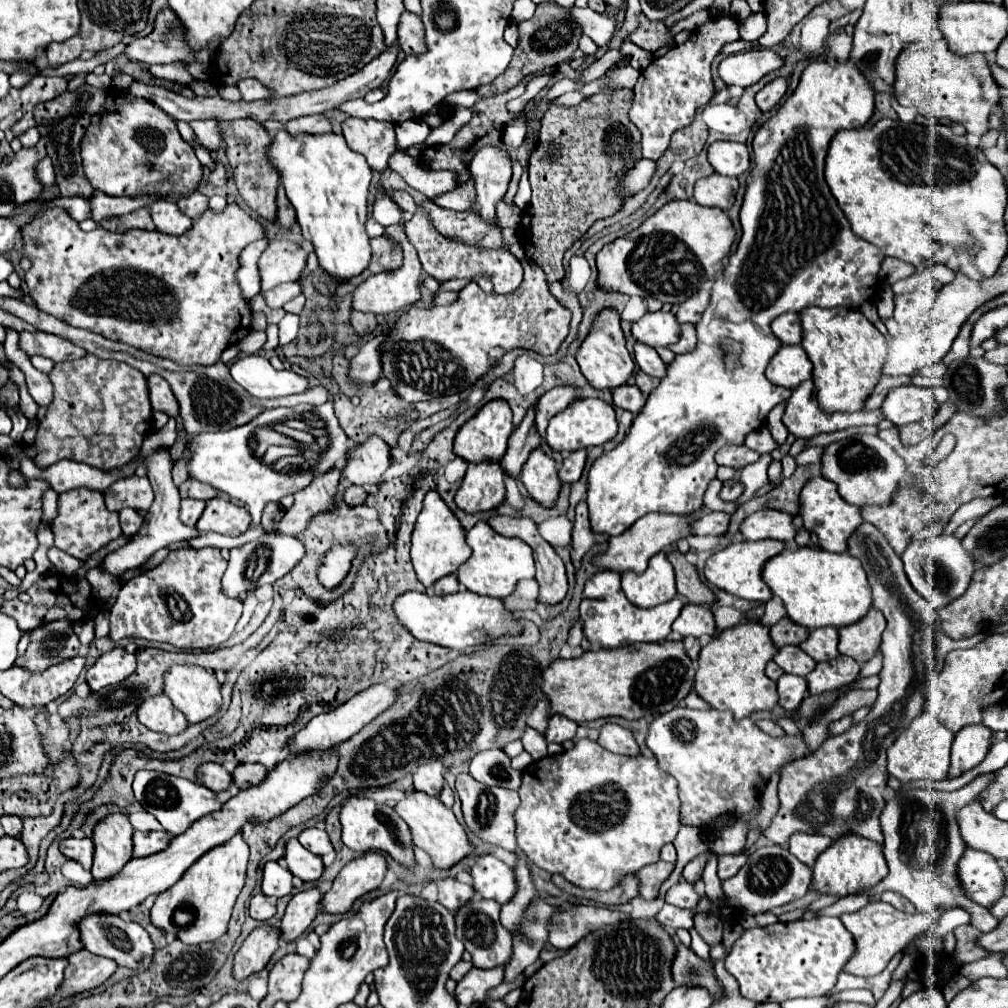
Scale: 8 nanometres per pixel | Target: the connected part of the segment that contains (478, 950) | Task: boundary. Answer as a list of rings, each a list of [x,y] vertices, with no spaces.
[[[471,899],[455,913],[457,939],[463,941],[465,949],[471,953],[475,967],[491,969],[497,965],[505,965],[511,957],[511,937],[499,921],[499,911],[501,911],[501,905],[497,905],[497,901]]]

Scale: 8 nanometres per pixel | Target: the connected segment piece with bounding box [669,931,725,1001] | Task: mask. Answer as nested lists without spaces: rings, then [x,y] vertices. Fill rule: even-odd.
[[[669,931],[673,937],[673,943],[677,947],[673,965],[671,965],[671,975],[675,985],[691,985],[691,987],[705,987],[713,1001],[719,1001],[725,997],[725,987],[715,975],[715,965],[713,959],[701,959],[691,947],[685,947],[675,931]]]

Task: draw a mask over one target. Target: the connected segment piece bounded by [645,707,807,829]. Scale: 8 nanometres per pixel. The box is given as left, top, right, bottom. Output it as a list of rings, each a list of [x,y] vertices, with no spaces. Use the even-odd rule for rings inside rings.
[[[675,707],[667,713],[657,715],[649,723],[649,733],[645,739],[647,747],[653,751],[653,755],[659,761],[659,767],[673,775],[679,783],[679,797],[681,797],[681,817],[685,823],[707,827],[707,823],[713,821],[713,817],[723,813],[743,813],[751,811],[757,805],[757,793],[755,785],[763,783],[763,779],[769,779],[771,773],[785,763],[807,755],[807,747],[803,743],[803,737],[781,737],[773,739],[759,731],[759,727],[749,719],[741,719],[739,723],[729,715],[729,711],[695,711],[689,707]]]

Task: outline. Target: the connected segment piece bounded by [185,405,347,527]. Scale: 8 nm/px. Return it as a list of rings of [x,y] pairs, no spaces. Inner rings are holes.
[[[299,405],[299,407],[293,407],[293,409],[287,409],[287,407],[269,409],[269,411],[263,411],[259,417],[255,417],[253,421],[249,421],[243,427],[235,427],[231,431],[219,431],[219,433],[199,433],[199,435],[193,435],[193,439],[185,447],[185,451],[189,453],[189,461],[187,461],[189,477],[215,487],[217,491],[227,493],[229,497],[235,497],[235,499],[243,501],[249,507],[251,525],[257,527],[259,521],[261,521],[261,511],[263,511],[263,507],[269,501],[277,503],[283,495],[289,495],[289,493],[299,491],[301,487],[307,487],[309,481],[315,475],[325,473],[327,467],[335,465],[339,459],[347,457],[347,435],[341,431],[335,415],[331,415],[329,409],[327,409],[327,413],[321,417],[319,411],[323,411],[323,407]],[[305,413],[313,413],[313,415],[317,413],[317,417],[321,417],[325,421],[325,429],[327,429],[327,437],[329,437],[329,447],[319,453],[319,459],[317,459],[315,467],[311,467],[307,471],[283,473],[283,471],[275,471],[271,465],[265,465],[255,455],[255,451],[249,447],[249,441],[255,435],[255,429],[257,427],[265,427],[265,425],[273,425],[273,423],[279,423],[279,421],[287,421],[287,419],[299,419]]]

